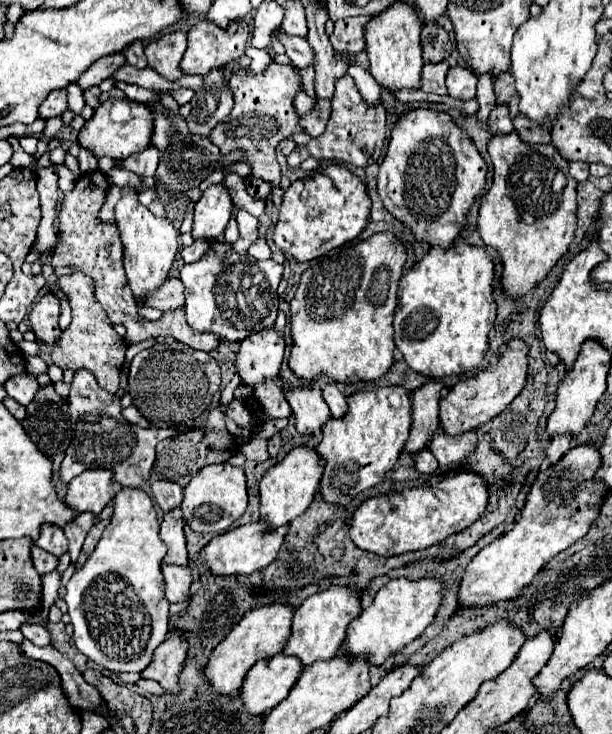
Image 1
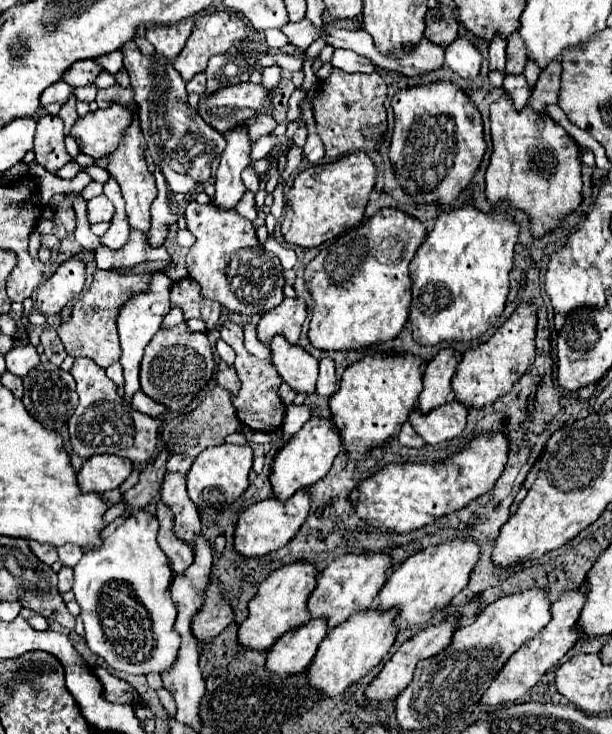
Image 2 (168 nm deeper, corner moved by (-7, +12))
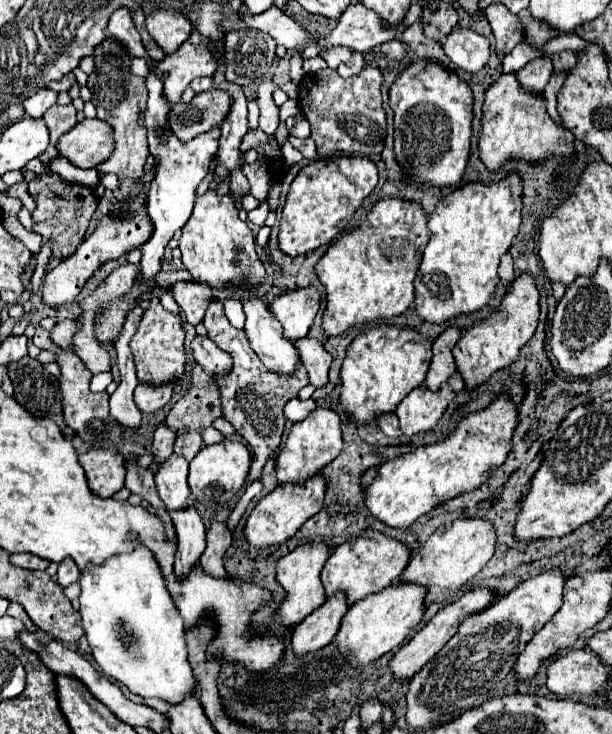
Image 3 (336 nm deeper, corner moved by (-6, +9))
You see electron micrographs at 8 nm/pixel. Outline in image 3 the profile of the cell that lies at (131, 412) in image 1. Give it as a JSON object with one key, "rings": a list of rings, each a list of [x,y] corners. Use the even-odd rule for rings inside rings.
{"rings":[[[138,383],[134,391],[134,401],[142,413],[154,413],[162,409],[172,397],[172,383],[150,387],[150,383]]]}

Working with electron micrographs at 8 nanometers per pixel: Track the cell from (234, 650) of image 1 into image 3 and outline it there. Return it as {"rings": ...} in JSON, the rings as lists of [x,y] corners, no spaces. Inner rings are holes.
{"rings":[[[314,541],[314,543],[306,543],[306,545],[296,547],[294,551],[290,551],[286,557],[282,557],[278,561],[278,567],[276,567],[278,569],[278,581],[282,583],[282,587],[286,591],[286,599],[278,609],[276,621],[280,621],[282,625],[288,625],[288,627],[294,627],[326,601],[324,587],[320,581],[320,571],[324,567],[326,559],[330,557],[330,553],[332,553],[332,549],[328,545]]]}

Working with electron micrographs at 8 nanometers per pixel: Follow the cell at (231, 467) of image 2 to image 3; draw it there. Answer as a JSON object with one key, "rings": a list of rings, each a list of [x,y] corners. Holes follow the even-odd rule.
{"rings":[[[224,437],[220,443],[202,447],[198,455],[190,461],[190,473],[188,473],[188,485],[196,501],[200,501],[204,507],[224,507],[242,489],[250,469],[250,461],[252,455],[242,441]]]}

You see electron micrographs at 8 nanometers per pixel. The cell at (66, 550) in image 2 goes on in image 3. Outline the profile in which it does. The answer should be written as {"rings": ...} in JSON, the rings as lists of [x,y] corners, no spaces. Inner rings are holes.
{"rings":[[[66,557],[66,559],[60,563],[56,577],[58,577],[58,585],[60,585],[60,587],[68,587],[68,585],[76,583],[76,581],[80,579],[80,573],[78,573],[76,563]]]}

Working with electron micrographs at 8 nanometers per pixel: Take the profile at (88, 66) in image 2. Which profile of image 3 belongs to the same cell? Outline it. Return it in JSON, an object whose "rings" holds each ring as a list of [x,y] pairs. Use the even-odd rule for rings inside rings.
{"rings":[[[68,73],[68,75],[64,75],[62,79],[58,79],[58,81],[54,81],[54,83],[48,83],[46,87],[52,89],[52,91],[56,91],[56,93],[60,93],[60,91],[68,91],[74,83],[76,83],[76,77],[74,77],[72,73]]]}

